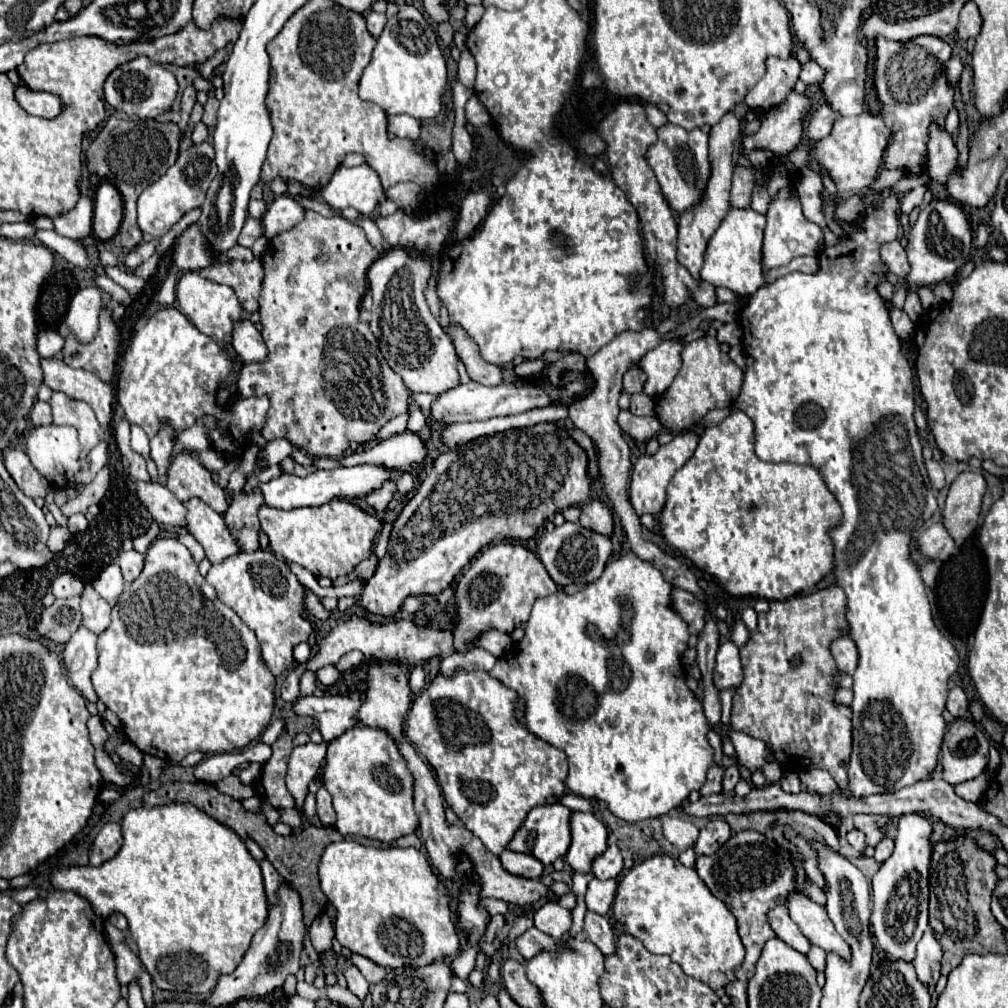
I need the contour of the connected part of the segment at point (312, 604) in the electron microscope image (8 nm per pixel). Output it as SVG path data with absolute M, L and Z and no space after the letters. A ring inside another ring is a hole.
M307 590L307 596L305 596L305 606L307 606L307 610L313 612L317 618L321 618L321 620L329 618L329 612L321 606L319 598L317 598L313 592L309 592L309 590Z

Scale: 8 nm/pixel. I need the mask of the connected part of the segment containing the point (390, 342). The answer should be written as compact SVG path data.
M393 248L371 264L367 278L373 294L371 330L391 370L403 378L411 392L441 394L455 388L459 384L455 346L425 302L421 256L413 256L413 252L405 248Z

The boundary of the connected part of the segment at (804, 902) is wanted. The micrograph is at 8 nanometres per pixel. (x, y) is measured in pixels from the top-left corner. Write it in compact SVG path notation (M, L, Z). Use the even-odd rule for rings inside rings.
M795 892L787 896L787 908L791 920L801 928L811 944L823 948L825 952L833 952L849 962L849 944L837 934L823 906L815 904L805 894Z

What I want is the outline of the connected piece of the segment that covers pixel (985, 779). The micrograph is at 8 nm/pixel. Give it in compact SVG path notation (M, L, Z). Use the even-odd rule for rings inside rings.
M983 772L983 774L979 774L977 778L973 778L973 780L969 780L969 782L957 784L957 786L955 786L955 794L961 796L963 800L979 802L981 796L983 796L983 792L987 790L987 786L989 786L989 776Z

